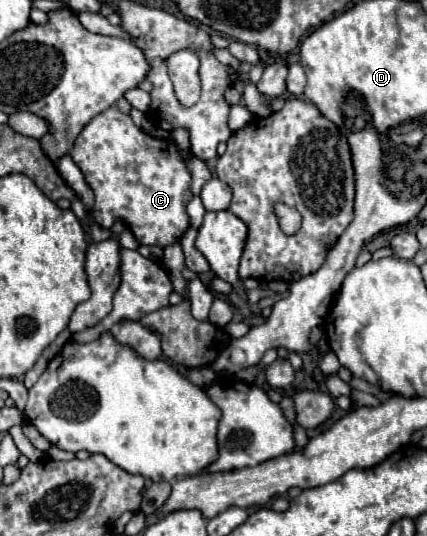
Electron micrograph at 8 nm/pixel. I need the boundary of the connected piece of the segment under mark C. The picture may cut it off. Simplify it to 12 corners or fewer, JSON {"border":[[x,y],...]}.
{"border":[[108,108],[70,156],[102,228],[160,248],[188,230],[172,140]]}

